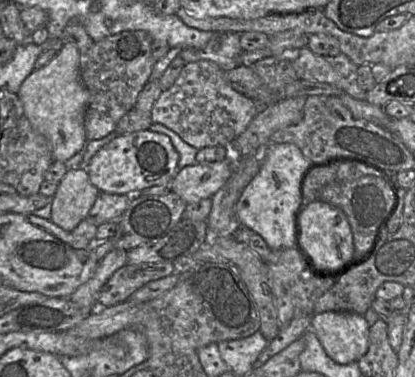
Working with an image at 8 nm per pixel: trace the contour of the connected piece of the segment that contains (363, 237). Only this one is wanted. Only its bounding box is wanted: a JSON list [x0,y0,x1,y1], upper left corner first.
[318,175,394,260]

